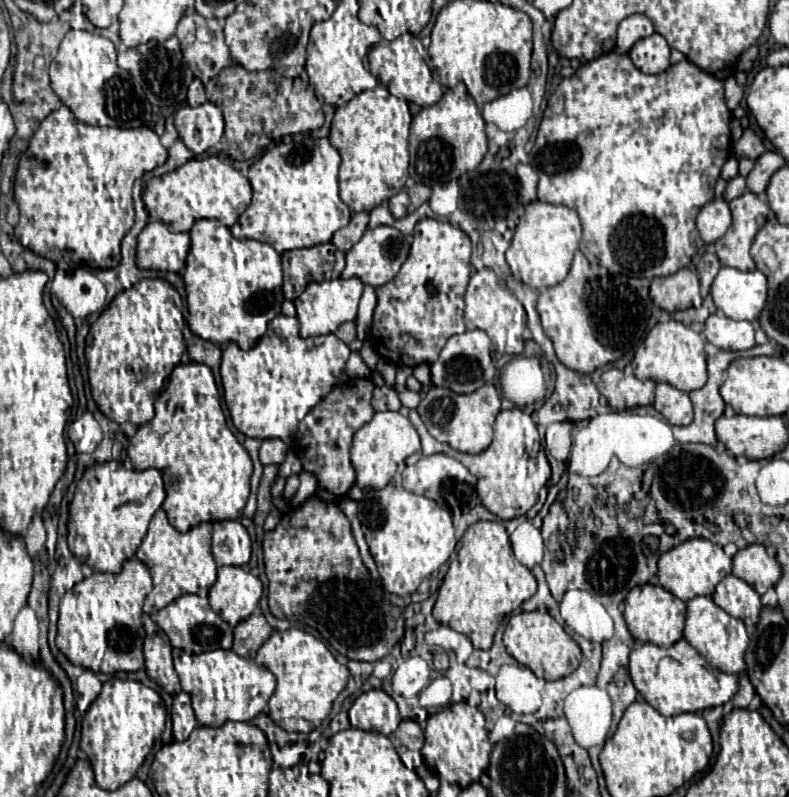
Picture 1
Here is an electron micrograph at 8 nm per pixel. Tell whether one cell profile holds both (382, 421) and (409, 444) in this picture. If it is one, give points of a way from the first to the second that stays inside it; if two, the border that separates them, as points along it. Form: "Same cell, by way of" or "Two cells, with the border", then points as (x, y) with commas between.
Same cell, by way of (393, 435)

